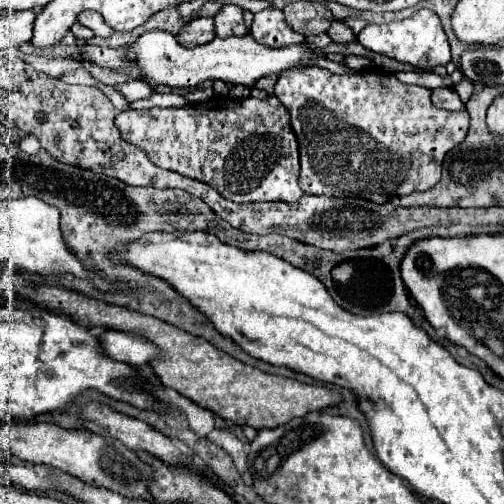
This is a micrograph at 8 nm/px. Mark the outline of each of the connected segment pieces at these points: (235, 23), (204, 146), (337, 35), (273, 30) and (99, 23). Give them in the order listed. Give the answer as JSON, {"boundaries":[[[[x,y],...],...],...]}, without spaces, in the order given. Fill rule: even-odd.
{"boundaries":[[[[228,5],[228,7],[220,9],[220,13],[216,13],[216,17],[214,17],[214,23],[216,23],[218,37],[232,37],[232,35],[244,37],[244,35],[248,35],[240,7]]],[[[212,97],[204,103],[188,103],[180,109],[142,109],[124,111],[116,117],[124,141],[140,147],[146,155],[162,169],[176,171],[184,177],[208,183],[222,197],[236,203],[254,201],[286,201],[296,203],[304,195],[298,185],[300,177],[300,151],[294,131],[290,129],[290,113],[276,99],[234,99],[234,97]]],[[[332,21],[332,27],[328,29],[328,37],[334,43],[350,43],[356,39],[354,33],[350,31],[350,27],[346,27],[342,21]]],[[[272,7],[254,15],[250,35],[258,43],[262,43],[266,47],[274,47],[274,49],[288,47],[294,43],[304,43],[304,37],[286,25],[284,13],[280,9],[272,9]]],[[[82,11],[78,15],[78,23],[84,25],[84,27],[88,27],[88,29],[92,29],[100,37],[108,37],[112,33],[112,29],[108,25],[104,25],[104,19],[96,11]]]]}

